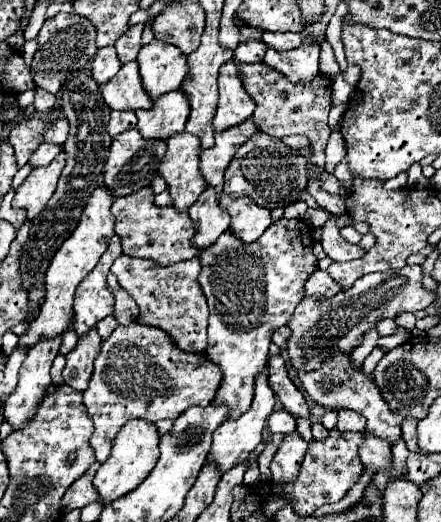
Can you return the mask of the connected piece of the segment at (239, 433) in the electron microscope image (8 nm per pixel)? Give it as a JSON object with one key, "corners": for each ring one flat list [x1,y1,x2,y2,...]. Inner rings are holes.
{"corners":[[262,368,260,374,256,376,256,384,254,384,254,400,250,404,250,408,236,420,226,418,214,432,214,440,212,440,212,450,208,454,206,462,212,462,216,466,220,466,220,470,228,470,236,464,240,464,244,458,248,458,248,454,262,442,262,430,266,426,268,416,274,412,274,404,276,404,276,394,270,388,268,382,268,368]]}

